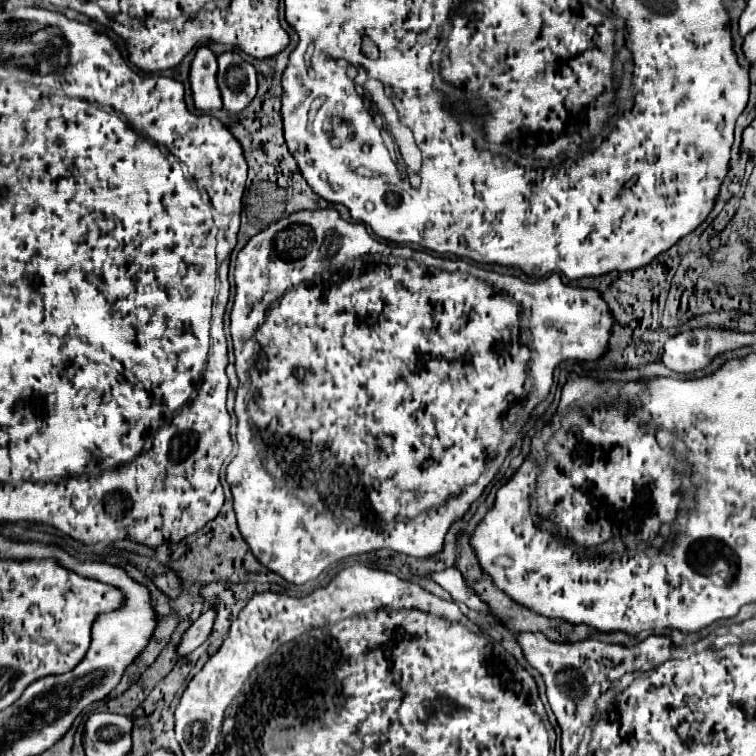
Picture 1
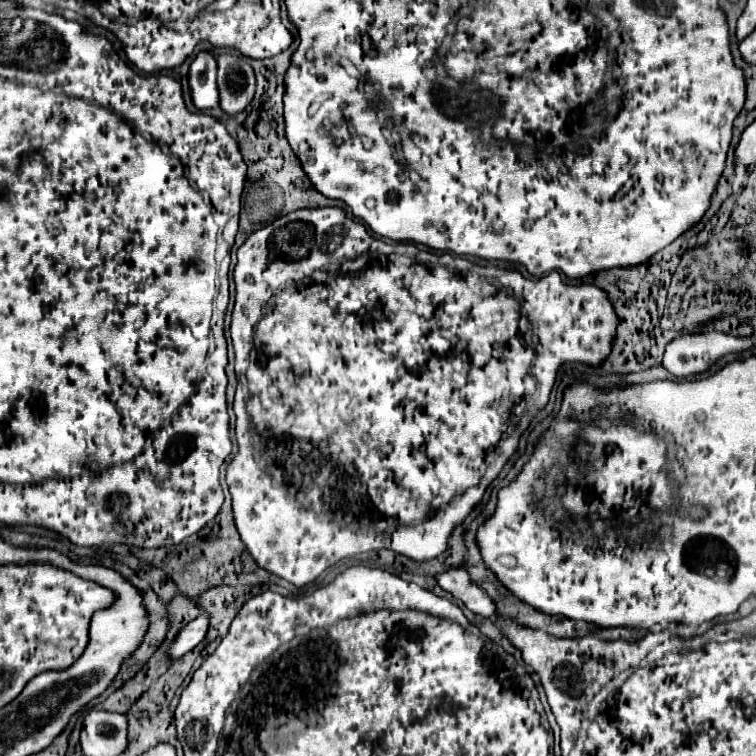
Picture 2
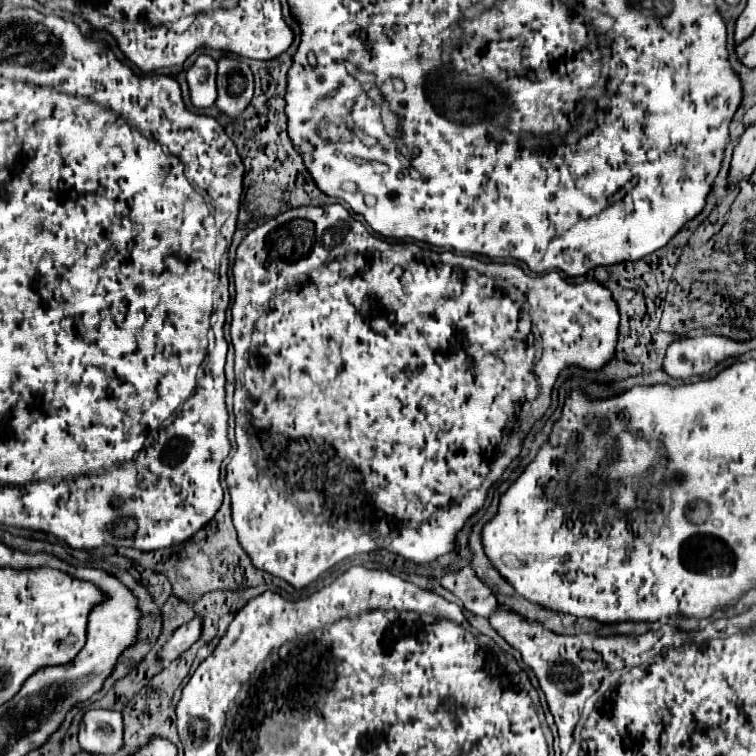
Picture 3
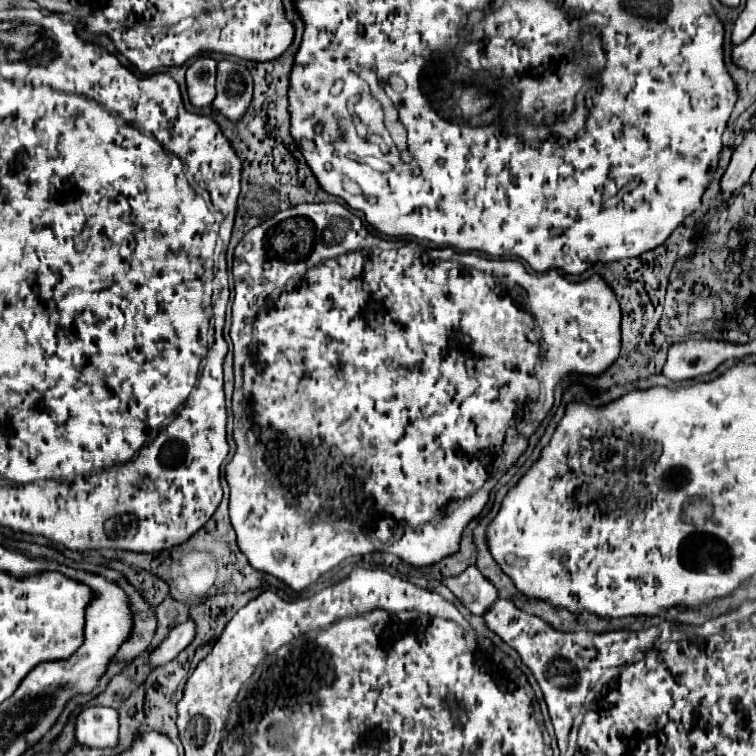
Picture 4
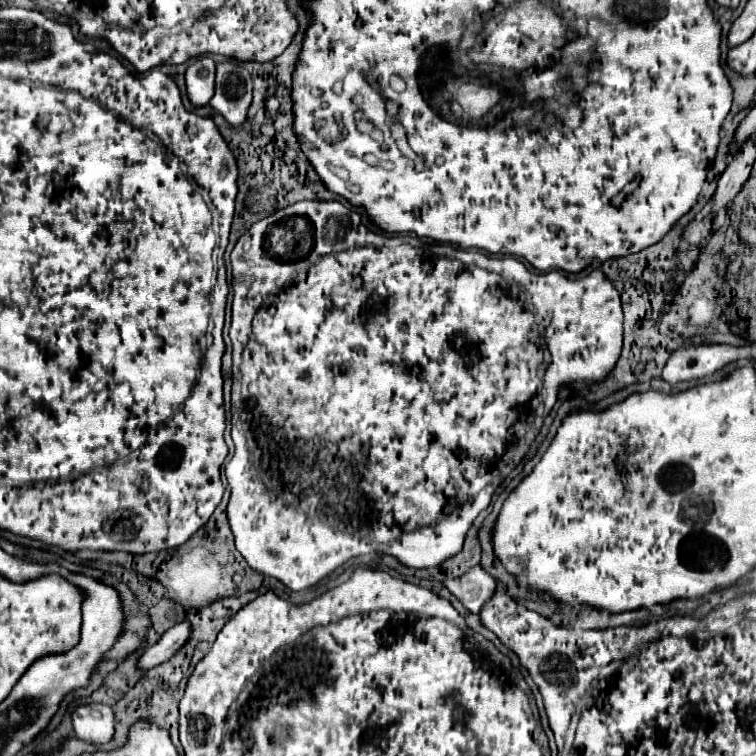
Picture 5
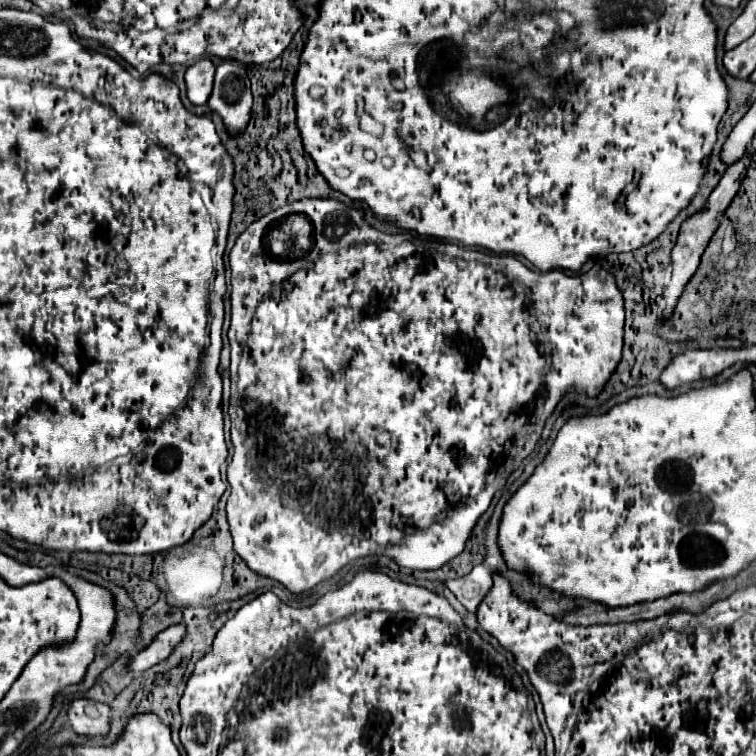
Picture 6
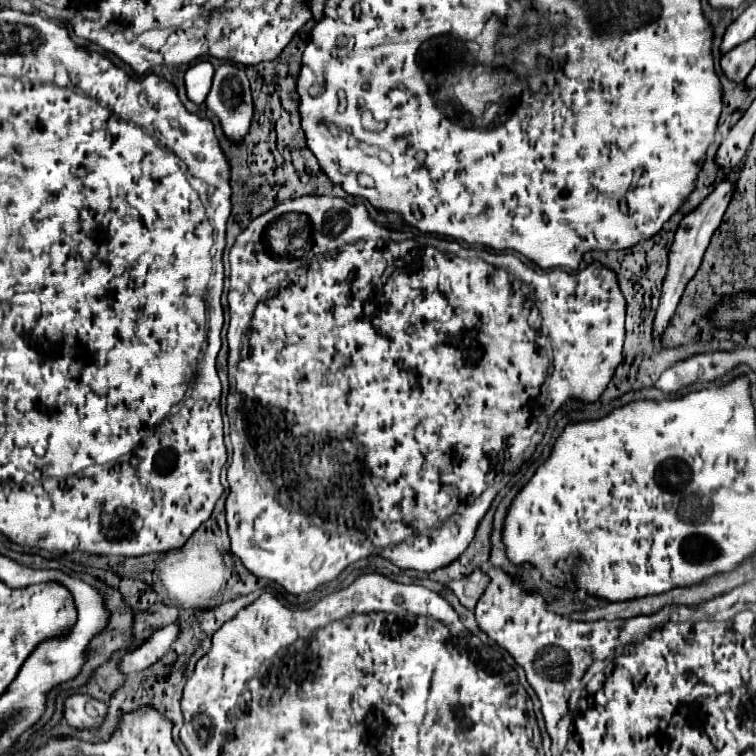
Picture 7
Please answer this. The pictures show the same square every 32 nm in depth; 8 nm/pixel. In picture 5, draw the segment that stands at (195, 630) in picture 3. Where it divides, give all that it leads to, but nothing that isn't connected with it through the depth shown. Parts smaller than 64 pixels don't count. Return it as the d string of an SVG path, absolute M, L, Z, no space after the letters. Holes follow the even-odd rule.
M180 622L176 626L172 626L154 646L150 646L142 658L140 658L140 664L138 668L154 668L162 662L168 662L192 636L192 626L190 622Z

